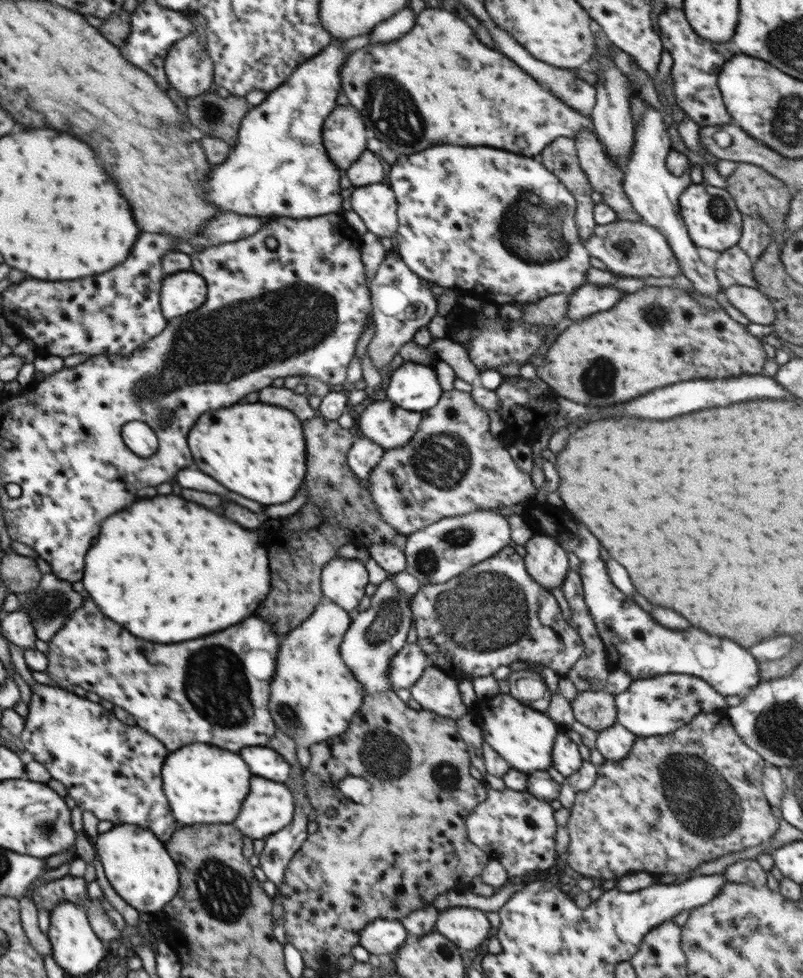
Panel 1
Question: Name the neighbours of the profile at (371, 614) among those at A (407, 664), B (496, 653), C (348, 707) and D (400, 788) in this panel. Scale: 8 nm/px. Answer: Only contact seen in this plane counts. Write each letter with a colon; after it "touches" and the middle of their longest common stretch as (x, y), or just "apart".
A: touches (389, 666)
B: touches (410, 610)
C: touches (345, 662)
D: touches (378, 693)

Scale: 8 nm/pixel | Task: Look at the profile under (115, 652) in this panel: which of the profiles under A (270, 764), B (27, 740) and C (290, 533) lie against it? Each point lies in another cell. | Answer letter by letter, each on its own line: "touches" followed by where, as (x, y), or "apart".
A: touches (252, 745)
B: touches (154, 736)
C: touches (270, 625)

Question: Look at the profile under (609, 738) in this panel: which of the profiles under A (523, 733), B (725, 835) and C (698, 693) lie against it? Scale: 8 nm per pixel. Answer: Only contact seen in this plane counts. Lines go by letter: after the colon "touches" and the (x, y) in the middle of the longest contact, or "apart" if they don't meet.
A: apart
B: touches (623, 757)
C: touches (627, 729)

